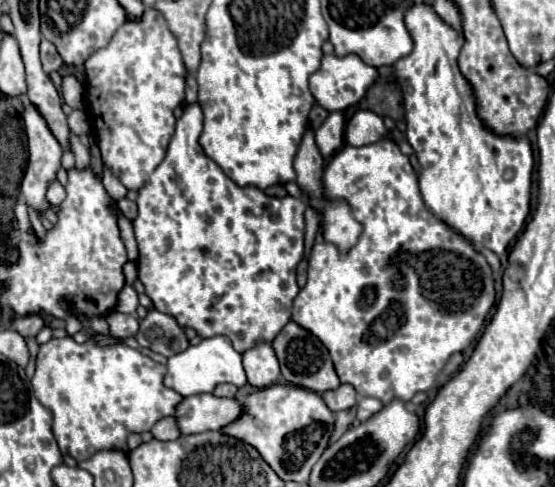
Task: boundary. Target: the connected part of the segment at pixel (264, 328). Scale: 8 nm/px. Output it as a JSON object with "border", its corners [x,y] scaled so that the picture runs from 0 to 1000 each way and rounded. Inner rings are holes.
{"border":[[[344,211],[315,257],[297,326],[268,359],[268,376],[250,388],[250,441],[240,454],[250,503],[247,552],[261,602],[283,639],[312,647],[326,671],[348,671],[369,696],[409,688],[420,713],[441,725],[467,700],[492,700],[524,655],[528,614],[539,602],[532,552],[546,528],[550,417],[524,400],[481,405],[463,384],[431,384],[420,376],[366,314],[355,290],[362,269],[362,216]]]}

